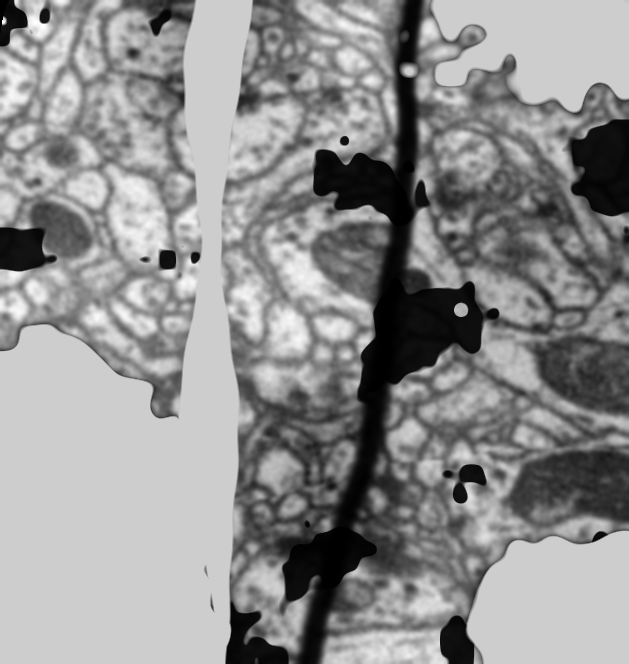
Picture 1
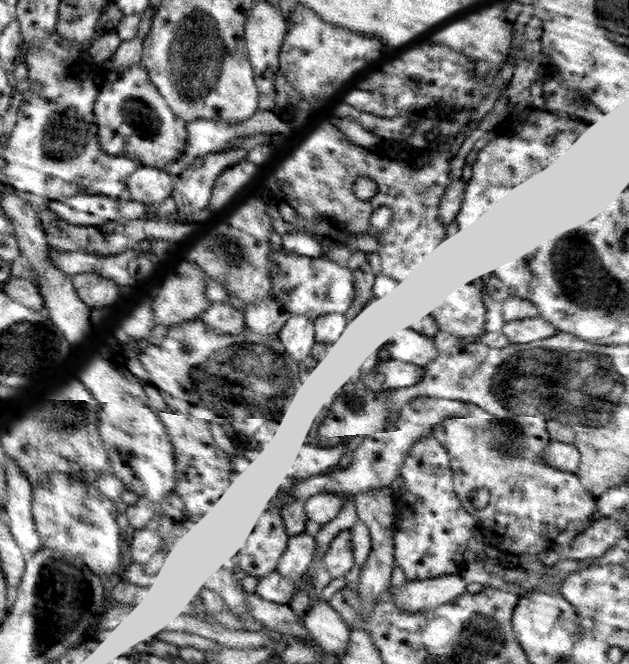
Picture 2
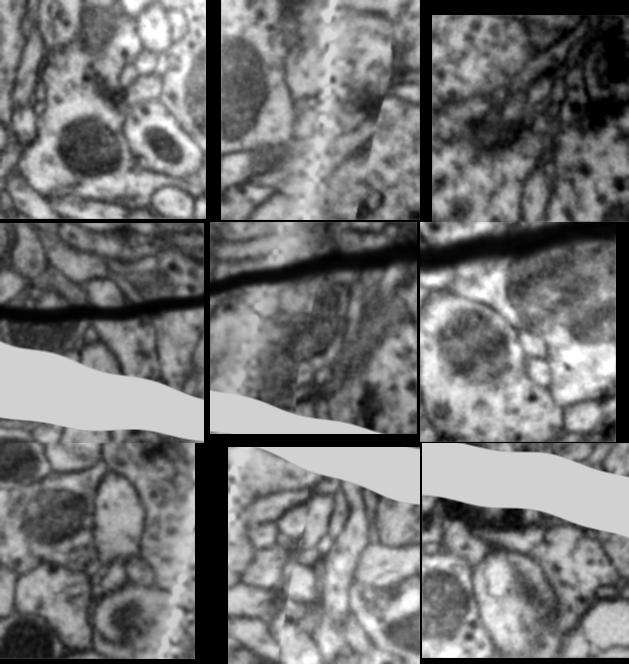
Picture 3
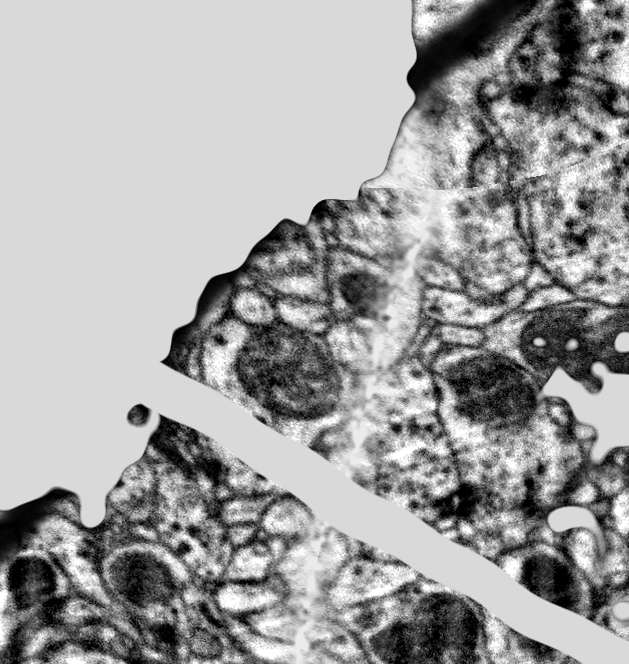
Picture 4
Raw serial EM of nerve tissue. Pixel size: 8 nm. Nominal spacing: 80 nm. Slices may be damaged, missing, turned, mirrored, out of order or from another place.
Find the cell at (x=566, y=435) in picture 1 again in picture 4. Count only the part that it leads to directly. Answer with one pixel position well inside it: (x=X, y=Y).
(x=553, y=295)

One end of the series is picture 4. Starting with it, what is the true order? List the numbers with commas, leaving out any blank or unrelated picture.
4, 3, 2, 1

